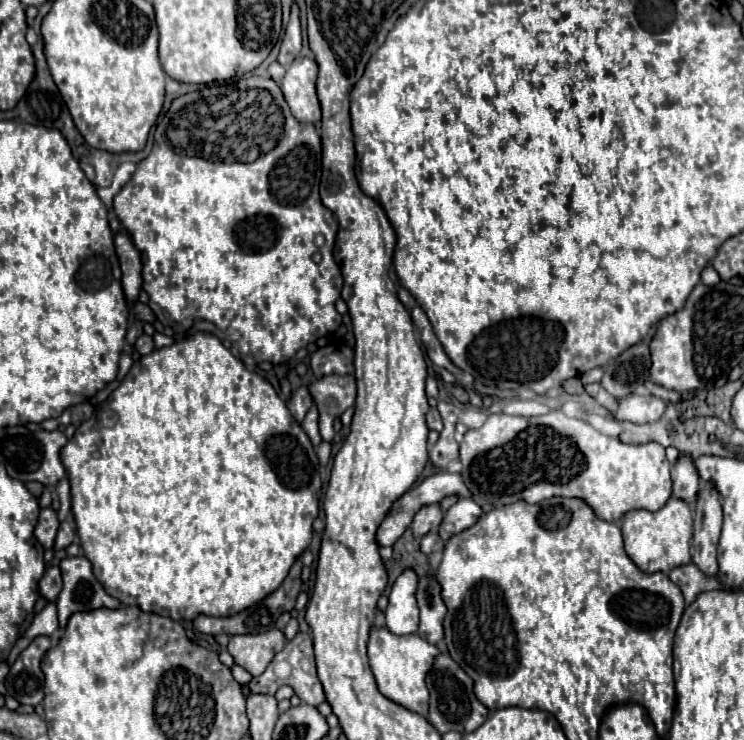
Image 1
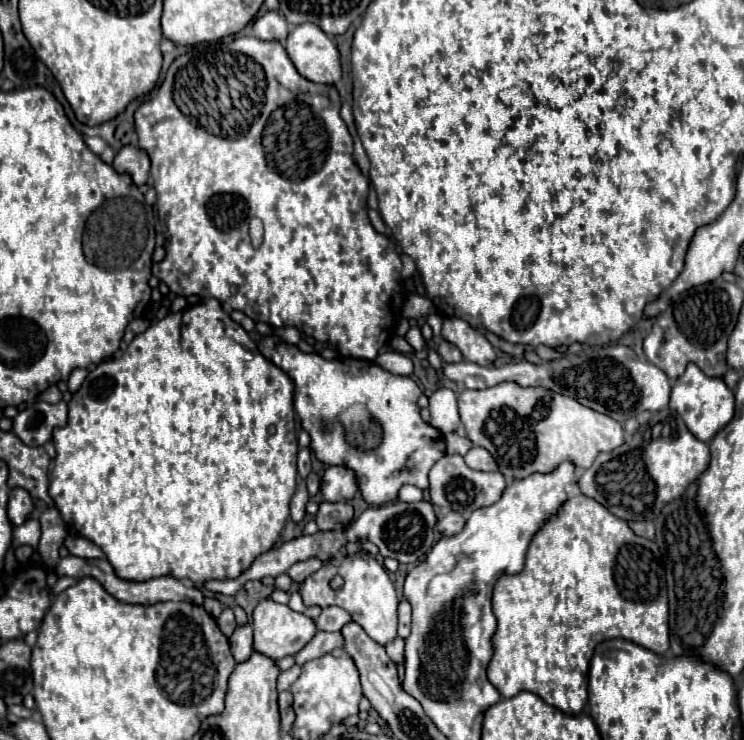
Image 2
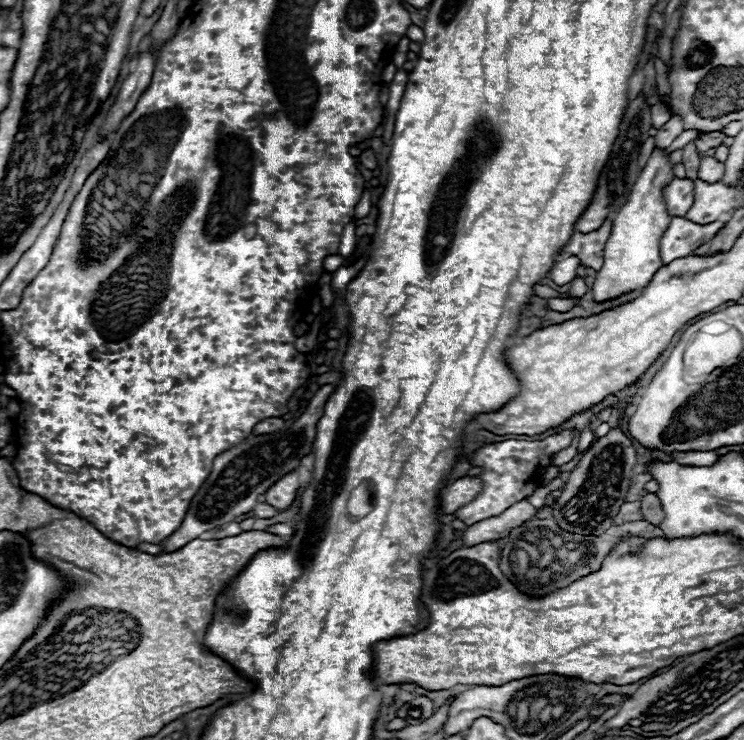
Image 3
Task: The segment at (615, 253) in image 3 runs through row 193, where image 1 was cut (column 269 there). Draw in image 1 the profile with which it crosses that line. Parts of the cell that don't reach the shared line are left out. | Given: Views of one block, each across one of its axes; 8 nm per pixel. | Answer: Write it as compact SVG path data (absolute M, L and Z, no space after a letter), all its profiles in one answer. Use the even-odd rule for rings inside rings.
M268 630L266 634L230 636L226 650L238 666L246 668L252 676L260 676L284 644L286 638L280 630Z

